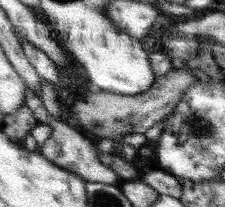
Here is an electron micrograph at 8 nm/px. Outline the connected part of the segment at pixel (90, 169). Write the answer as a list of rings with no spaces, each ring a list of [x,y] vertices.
[[[53,118],[53,123],[51,123],[51,129],[52,132],[49,138],[38,147],[40,154],[44,155],[45,159],[57,164],[57,167],[65,168],[67,171],[81,176],[86,182],[99,182],[109,185],[119,185],[121,183],[117,172],[113,171],[110,167],[105,167],[105,164],[101,163],[97,157],[97,148],[95,148],[96,140],[55,118]]]

